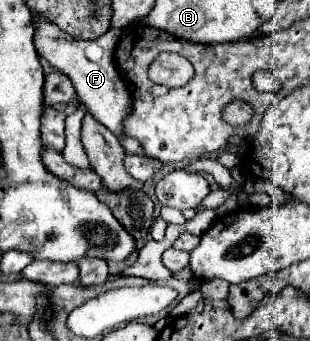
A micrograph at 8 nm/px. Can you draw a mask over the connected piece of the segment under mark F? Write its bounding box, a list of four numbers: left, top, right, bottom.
[33,17,133,135]

